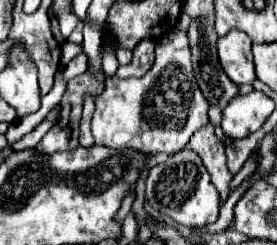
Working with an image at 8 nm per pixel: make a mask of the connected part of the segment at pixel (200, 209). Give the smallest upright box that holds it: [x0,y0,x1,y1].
[147,150,221,228]

